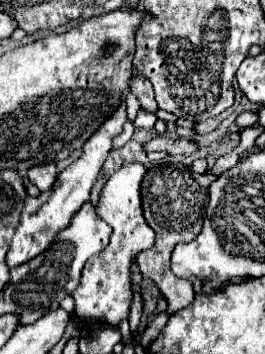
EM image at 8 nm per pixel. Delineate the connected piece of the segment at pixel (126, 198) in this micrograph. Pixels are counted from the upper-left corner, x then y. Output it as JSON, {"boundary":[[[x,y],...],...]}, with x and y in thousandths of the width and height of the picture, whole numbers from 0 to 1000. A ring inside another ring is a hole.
{"boundary":[[[491,460],[460,472],[408,506],[408,517],[377,545],[370,579],[355,585],[362,607],[423,641],[423,669],[415,686],[370,720],[332,732],[332,743],[309,760],[302,805],[272,828],[279,890],[302,901],[317,924],[362,912],[445,924],[453,907],[475,907],[491,895],[491,867],[506,845],[491,743],[513,737],[513,720],[528,709],[589,686],[589,658],[574,653],[574,641],[558,641],[528,579],[528,517],[543,494],[551,494],[551,472],[536,472],[528,460]]]}

